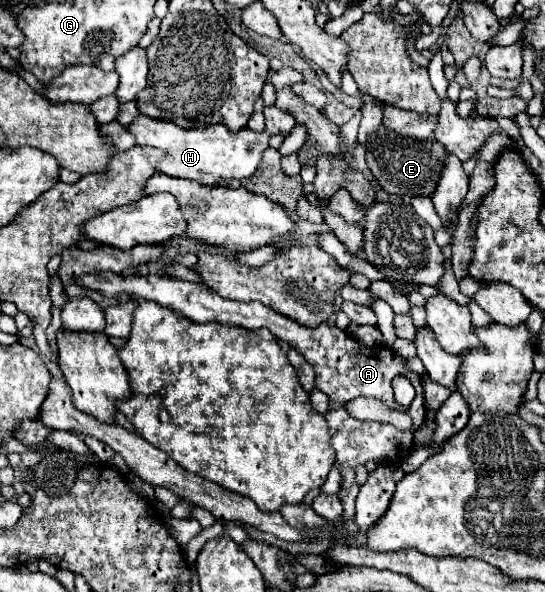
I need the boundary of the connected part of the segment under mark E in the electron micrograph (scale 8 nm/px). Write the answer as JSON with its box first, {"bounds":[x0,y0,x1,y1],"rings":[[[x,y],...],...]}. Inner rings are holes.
{"bounds":[365,124,447,196],"rings":[[[383,124],[377,128],[377,132],[369,134],[365,144],[365,160],[373,174],[373,178],[379,182],[379,186],[391,194],[391,196],[431,196],[437,188],[443,160],[447,158],[447,148],[439,144],[437,140],[411,140],[403,138],[397,132],[391,132]]]}

